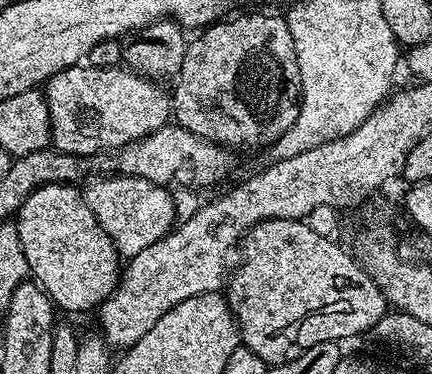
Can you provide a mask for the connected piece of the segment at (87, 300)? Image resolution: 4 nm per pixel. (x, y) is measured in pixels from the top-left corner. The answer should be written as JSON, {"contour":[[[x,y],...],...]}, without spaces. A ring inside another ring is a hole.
{"contour":[[[45,185],[21,198],[16,209],[18,234],[24,247],[24,259],[28,259],[30,277],[42,286],[55,306],[66,313],[82,313],[85,309],[97,310],[102,302],[113,295],[120,280],[118,249],[92,215],[86,205],[85,196],[76,190],[74,185]]]}

